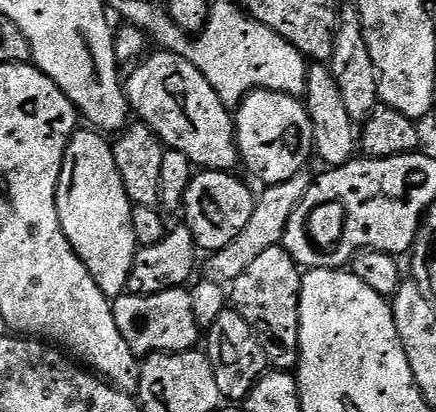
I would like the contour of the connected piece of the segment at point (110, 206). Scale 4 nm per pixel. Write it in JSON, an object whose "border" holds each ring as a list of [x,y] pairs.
{"border":[[[88,127],[73,133],[69,139],[56,184],[56,218],[96,286],[105,297],[115,299],[128,288],[130,267],[138,246],[132,230],[133,204],[126,195],[126,187],[122,187],[112,148],[103,139],[99,132]]]}

